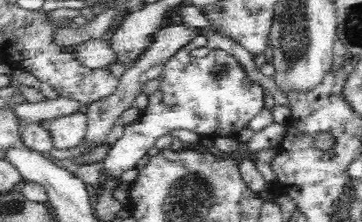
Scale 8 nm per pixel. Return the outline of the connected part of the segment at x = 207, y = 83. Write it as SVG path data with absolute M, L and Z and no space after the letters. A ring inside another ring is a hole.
M198 35L176 52L164 66L159 89L148 96L148 106L134 123L126 126L122 138L110 147L100 161L102 178L100 184L114 182L122 172L134 168L145 153L155 146L158 138L174 130L185 129L202 138L231 137L247 128L265 108L263 88L255 84L240 63L222 49L211 49L206 56L192 56L192 50L204 48L208 38Z

